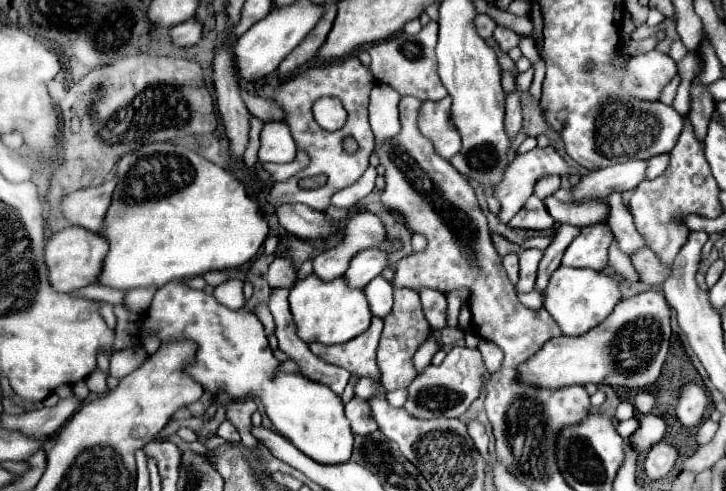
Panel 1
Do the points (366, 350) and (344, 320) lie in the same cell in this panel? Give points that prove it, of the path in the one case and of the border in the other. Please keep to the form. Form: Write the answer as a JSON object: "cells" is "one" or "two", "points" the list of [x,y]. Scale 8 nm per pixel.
{"cells":"two","points":[[308,344],[314,341],[324,345],[345,343],[367,331],[375,316]]}

